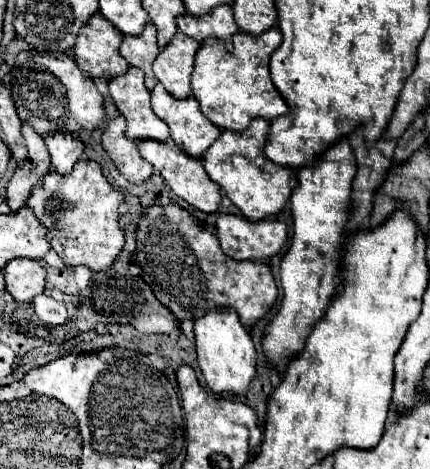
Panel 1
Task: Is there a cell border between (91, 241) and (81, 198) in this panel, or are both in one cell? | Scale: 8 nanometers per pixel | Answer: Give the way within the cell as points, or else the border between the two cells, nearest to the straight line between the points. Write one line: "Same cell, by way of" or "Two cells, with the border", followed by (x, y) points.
Same cell, by way of (86, 220)

